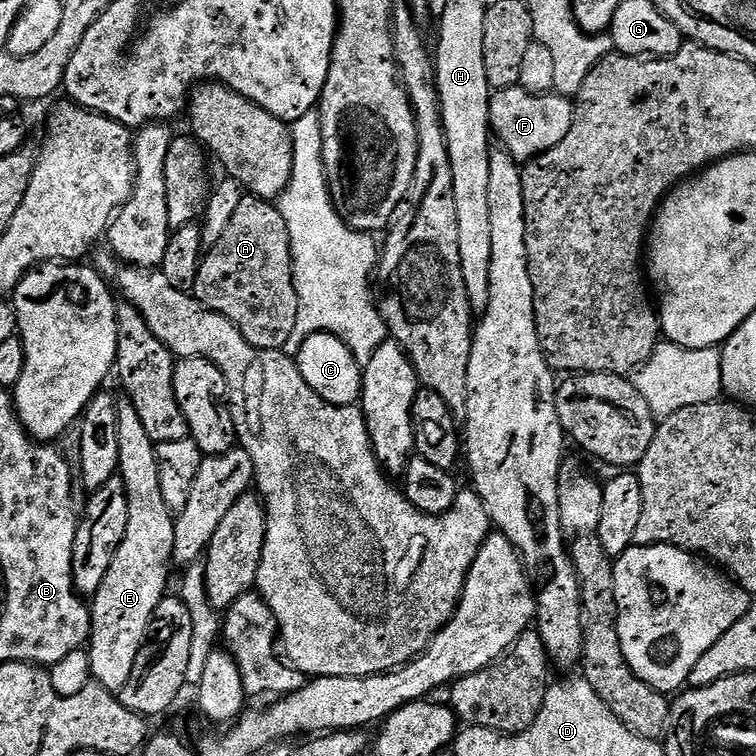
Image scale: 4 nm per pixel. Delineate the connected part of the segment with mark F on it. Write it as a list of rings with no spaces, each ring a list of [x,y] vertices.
[[[519,86],[498,88],[492,93],[490,102],[490,122],[495,139],[502,143],[503,151],[509,152],[517,162],[533,160],[546,150],[558,146],[576,117],[573,101],[566,96],[527,92]]]

